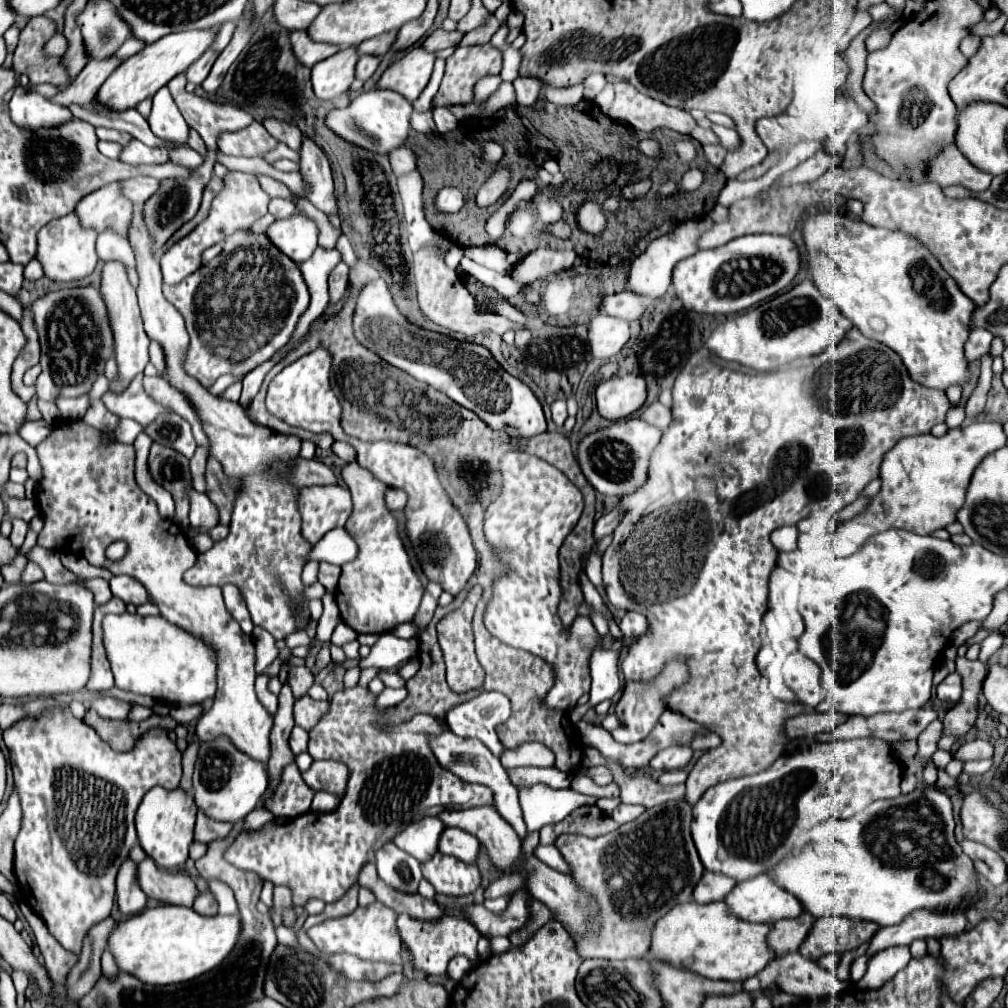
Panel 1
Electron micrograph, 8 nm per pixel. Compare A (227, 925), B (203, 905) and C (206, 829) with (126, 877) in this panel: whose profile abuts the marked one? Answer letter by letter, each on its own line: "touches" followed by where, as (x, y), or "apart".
A: touches (138, 912)
B: apart
C: apart

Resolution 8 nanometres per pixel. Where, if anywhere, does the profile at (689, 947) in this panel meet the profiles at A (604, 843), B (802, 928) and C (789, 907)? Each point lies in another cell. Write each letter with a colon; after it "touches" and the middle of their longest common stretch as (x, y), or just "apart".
A: touches (660, 919)
B: touches (768, 941)
C: touches (743, 918)

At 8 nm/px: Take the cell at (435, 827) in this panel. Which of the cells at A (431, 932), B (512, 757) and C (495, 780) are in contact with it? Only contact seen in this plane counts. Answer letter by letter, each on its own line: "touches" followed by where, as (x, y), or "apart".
A: apart
B: apart
C: apart

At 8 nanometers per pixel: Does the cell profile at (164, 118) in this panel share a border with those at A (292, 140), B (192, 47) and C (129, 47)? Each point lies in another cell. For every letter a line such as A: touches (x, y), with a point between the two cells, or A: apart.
A: apart
B: touches (158, 90)
C: apart

